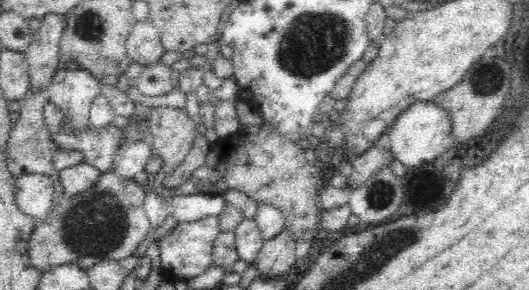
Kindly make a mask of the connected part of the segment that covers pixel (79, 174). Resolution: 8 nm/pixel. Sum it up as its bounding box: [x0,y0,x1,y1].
[57,162,102,199]

